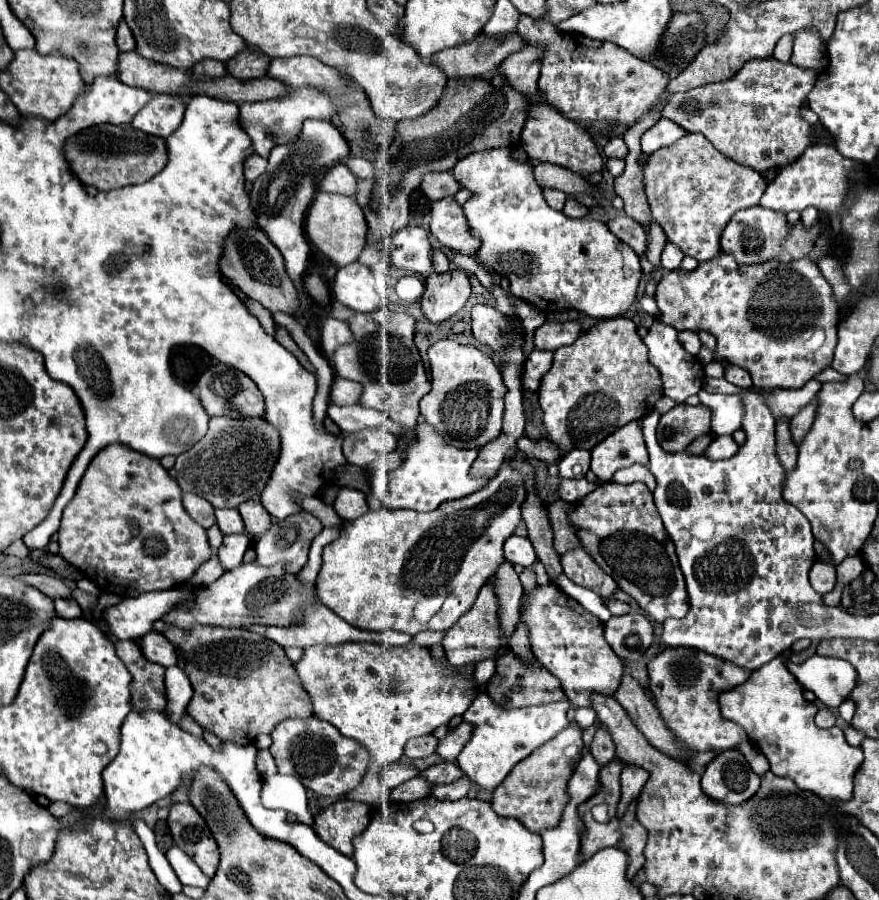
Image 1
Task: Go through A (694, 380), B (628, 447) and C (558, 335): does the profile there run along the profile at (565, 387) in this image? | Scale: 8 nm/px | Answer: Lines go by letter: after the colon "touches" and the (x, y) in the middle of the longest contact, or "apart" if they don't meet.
A: touches (653, 365)
B: touches (614, 430)
C: touches (568, 344)

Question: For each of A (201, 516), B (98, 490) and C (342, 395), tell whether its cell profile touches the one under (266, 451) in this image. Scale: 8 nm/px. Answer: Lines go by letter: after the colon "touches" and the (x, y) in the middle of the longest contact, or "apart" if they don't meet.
A: touches (201, 496)
B: touches (178, 484)
C: apart

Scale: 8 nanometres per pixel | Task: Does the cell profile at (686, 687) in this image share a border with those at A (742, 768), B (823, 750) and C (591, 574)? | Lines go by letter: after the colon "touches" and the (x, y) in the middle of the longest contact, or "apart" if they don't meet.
A: touches (727, 749)
B: touches (720, 705)
C: apart

